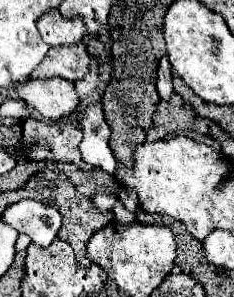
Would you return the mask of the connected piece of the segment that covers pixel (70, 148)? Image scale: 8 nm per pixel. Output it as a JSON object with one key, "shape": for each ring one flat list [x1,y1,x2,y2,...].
{"shape":[[29,118,23,122,23,150,29,158,35,160,55,160,55,162,73,162,91,170,93,166,85,164,79,152,81,130,67,122,35,120]]}

